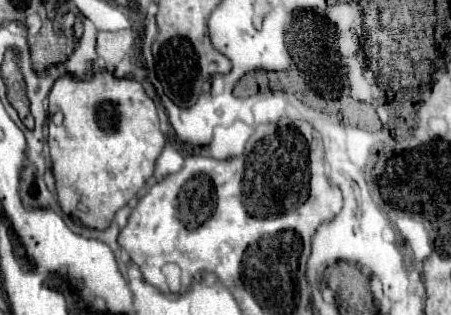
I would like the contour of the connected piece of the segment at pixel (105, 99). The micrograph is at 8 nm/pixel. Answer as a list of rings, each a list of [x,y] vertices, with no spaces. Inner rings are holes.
[[[100,71],[82,81],[60,77],[48,95],[48,103],[48,145],[58,203],[80,225],[104,231],[114,219],[114,213],[154,173],[154,161],[166,143],[156,105],[146,97],[140,83],[134,79],[116,79],[108,71]],[[78,203],[84,203],[88,213],[78,211]]]

